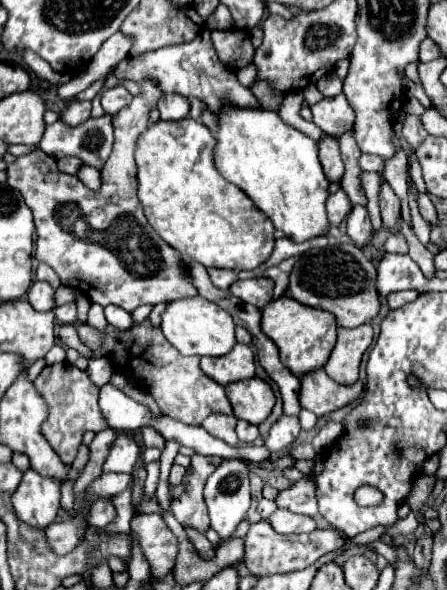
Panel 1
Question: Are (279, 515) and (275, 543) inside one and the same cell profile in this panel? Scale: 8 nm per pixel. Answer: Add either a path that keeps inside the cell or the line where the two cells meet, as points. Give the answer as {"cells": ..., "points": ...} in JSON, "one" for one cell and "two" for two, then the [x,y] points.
{"cells":"two","points":[[269,521],[271,527],[280,534],[303,534],[312,533],[314,530],[317,530]]}

